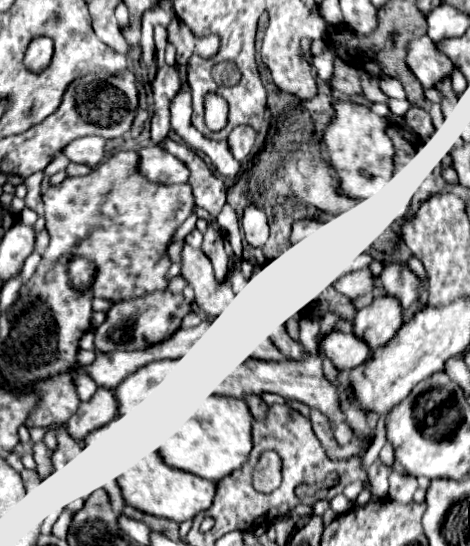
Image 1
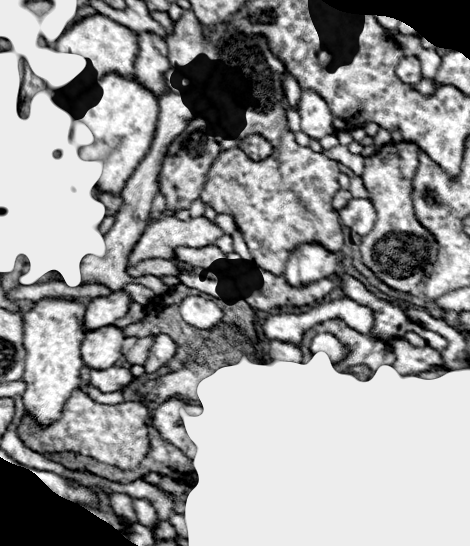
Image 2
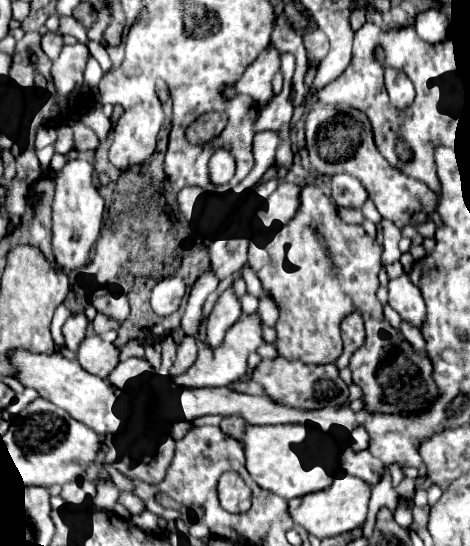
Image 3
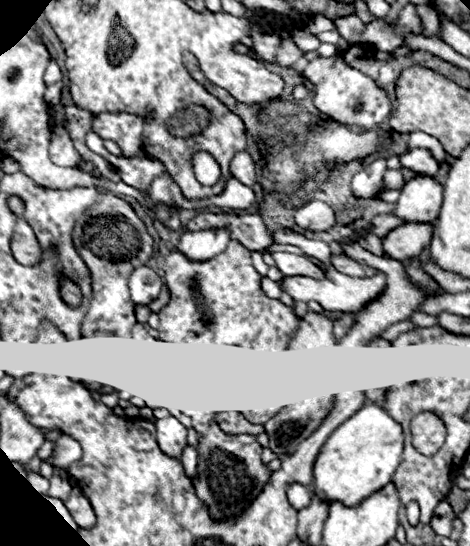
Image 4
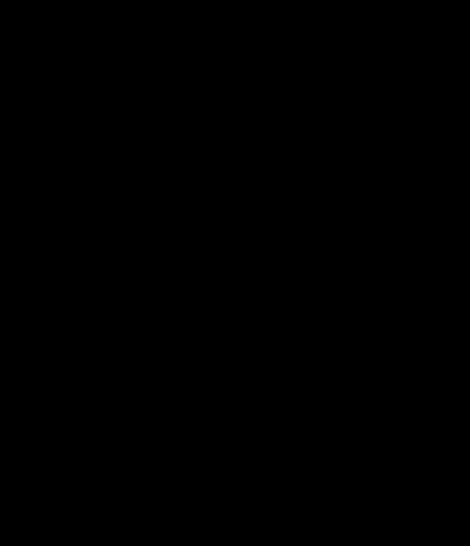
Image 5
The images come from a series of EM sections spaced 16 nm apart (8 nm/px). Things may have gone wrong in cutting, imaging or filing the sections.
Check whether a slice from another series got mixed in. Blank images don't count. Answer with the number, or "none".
none

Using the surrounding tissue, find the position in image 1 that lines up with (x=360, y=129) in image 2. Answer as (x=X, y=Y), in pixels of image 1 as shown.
(x=1, y=200)

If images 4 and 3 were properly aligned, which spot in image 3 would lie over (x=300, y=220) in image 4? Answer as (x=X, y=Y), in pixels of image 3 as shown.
(x=179, y=287)

